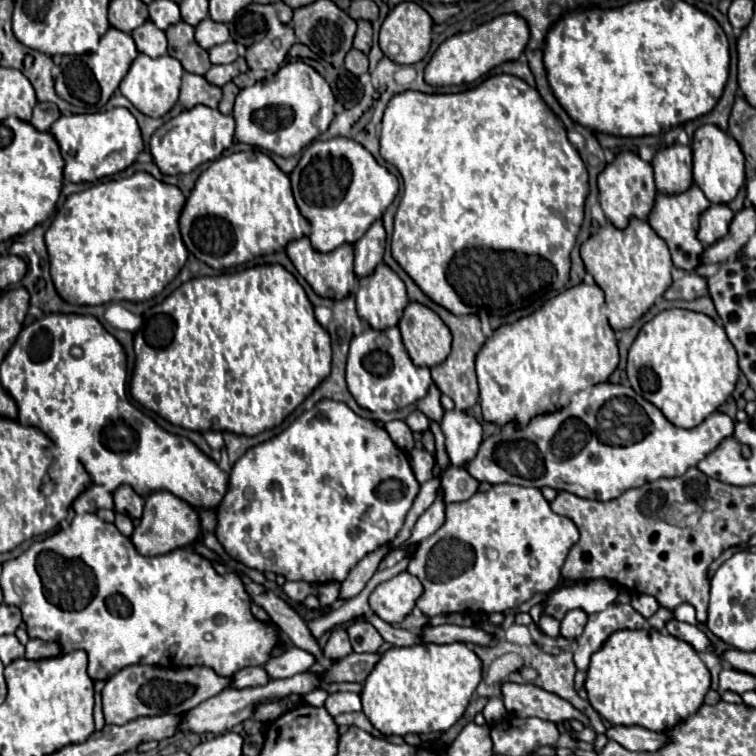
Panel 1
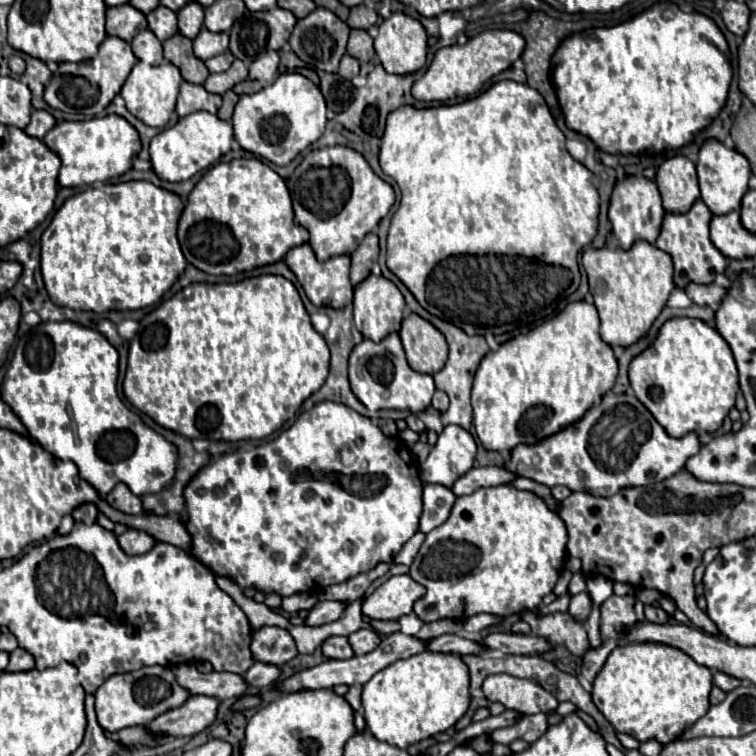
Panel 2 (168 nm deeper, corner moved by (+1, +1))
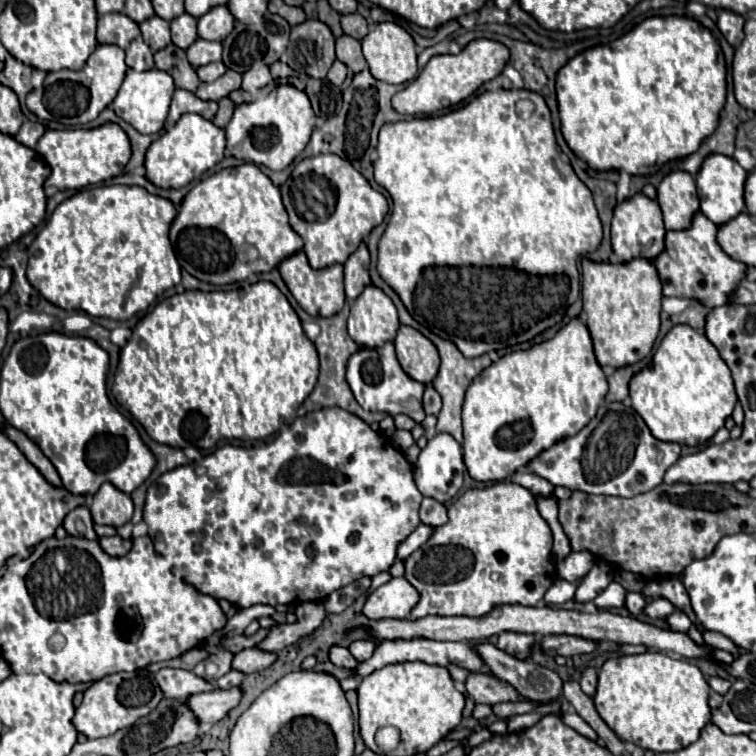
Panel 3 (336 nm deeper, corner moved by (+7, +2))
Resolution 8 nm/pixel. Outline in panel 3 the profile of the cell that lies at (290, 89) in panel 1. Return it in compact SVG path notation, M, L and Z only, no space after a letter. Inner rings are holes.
M291 84L277 86L263 100L243 102L235 106L235 112L225 126L227 132L227 150L245 162L263 164L271 170L287 168L295 156L307 146L311 132L315 128L315 112L307 94Z

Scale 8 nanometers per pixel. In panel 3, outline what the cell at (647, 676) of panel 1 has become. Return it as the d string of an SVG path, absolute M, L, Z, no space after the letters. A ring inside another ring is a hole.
M643 652L635 656L605 660L605 664L599 670L599 684L593 700L599 716L621 740L633 742L643 750L675 752L693 744L699 738L701 728L709 722L711 718L711 708L707 704L709 692L711 688L705 676L693 662L685 658L673 658L663 652Z

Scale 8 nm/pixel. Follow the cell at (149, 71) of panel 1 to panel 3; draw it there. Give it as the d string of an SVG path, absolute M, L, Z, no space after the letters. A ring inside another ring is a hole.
M129 68L127 76L125 76L115 100L113 100L115 114L119 118L123 118L125 122L129 122L141 134L155 134L165 124L173 92L175 92L175 84L173 84L173 78L167 72L157 70L157 68L145 70L145 72L135 72L135 70Z

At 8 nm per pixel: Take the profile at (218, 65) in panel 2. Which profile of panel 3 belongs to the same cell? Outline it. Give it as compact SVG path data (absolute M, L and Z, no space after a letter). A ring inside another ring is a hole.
M211 62L211 64L205 64L205 66L197 68L197 76L199 76L203 82L213 82L213 80L217 80L223 72L225 72L225 64L223 64L223 62Z

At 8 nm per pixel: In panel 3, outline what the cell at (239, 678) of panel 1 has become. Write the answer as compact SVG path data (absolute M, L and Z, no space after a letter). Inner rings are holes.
M161 668L155 674L155 678L157 678L157 684L161 686L165 698L169 696L169 698L185 700L191 694L207 692L207 690L215 688L211 682L207 682L201 676L197 676L195 672L181 670L181 668Z

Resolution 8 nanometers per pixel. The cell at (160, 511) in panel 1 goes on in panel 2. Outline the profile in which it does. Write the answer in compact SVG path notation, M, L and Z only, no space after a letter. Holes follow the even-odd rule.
M127 529L123 535L117 537L117 541L127 555L143 555L155 545L155 539L151 539L151 535L137 529Z

